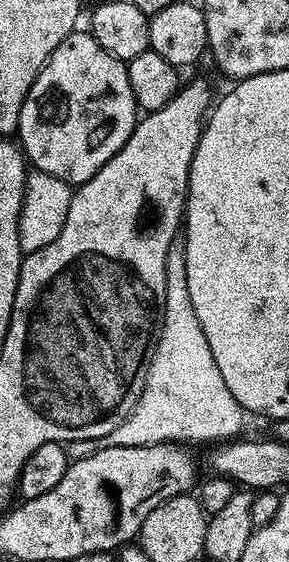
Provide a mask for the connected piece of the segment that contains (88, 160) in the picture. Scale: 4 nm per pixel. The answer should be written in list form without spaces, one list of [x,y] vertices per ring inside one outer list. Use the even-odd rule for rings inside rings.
[[[77,31],[66,35],[34,79],[22,103],[18,144],[33,170],[41,169],[66,184],[79,187],[86,184],[109,159],[124,146],[138,120],[136,100],[130,91],[128,67],[92,37],[91,32]]]

